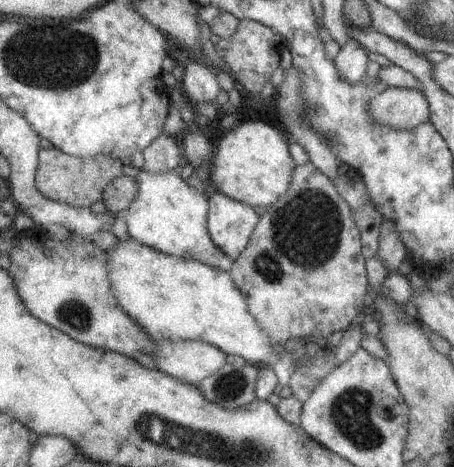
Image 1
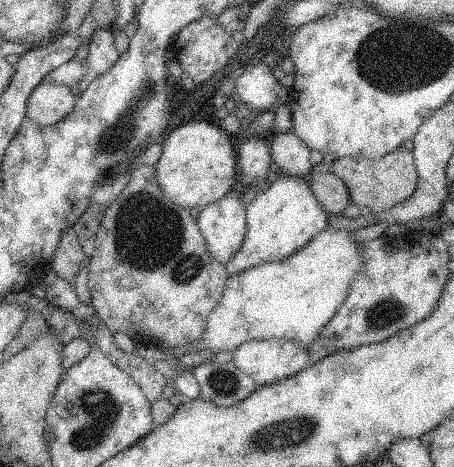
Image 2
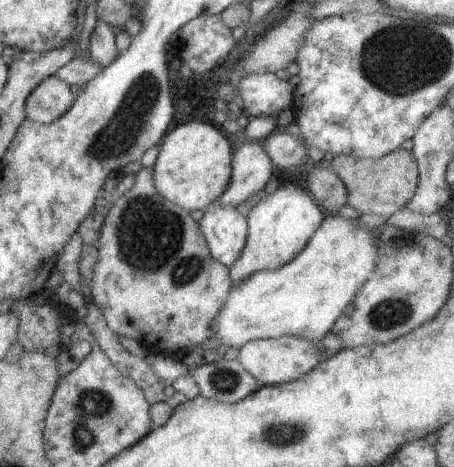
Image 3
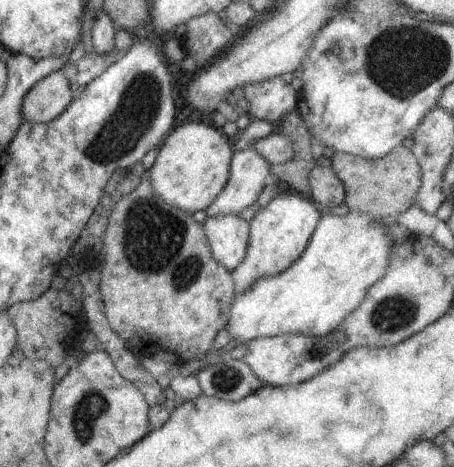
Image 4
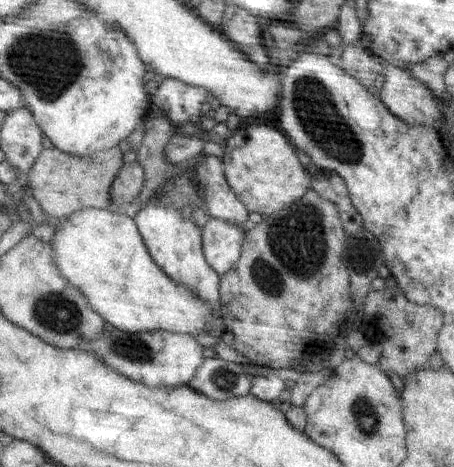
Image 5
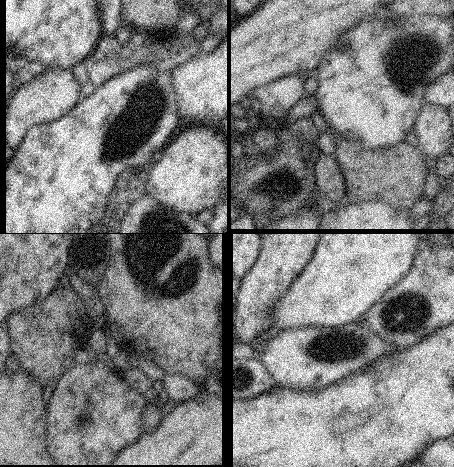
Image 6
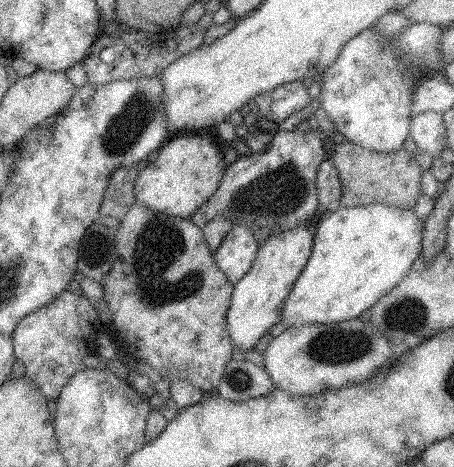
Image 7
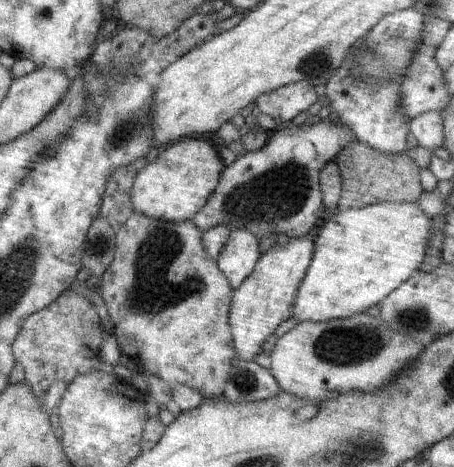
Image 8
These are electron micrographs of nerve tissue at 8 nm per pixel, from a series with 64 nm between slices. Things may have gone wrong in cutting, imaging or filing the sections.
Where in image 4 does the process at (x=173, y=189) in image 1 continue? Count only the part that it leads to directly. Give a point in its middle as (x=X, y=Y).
(x=278, y=235)

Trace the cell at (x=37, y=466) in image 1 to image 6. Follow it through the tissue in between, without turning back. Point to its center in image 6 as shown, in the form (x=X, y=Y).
(x=447, y=454)

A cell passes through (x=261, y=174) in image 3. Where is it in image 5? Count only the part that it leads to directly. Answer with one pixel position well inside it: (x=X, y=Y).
(x=220, y=202)

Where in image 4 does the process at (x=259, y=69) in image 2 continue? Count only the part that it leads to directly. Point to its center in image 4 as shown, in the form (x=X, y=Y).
(x=270, y=101)

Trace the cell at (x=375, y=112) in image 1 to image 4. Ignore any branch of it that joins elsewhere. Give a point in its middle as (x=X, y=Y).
(x=51, y=94)

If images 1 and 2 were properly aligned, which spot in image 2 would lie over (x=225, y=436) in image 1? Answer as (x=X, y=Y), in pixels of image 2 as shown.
(x=228, y=436)

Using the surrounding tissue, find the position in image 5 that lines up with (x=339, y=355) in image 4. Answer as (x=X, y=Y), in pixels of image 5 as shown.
(x=114, y=355)

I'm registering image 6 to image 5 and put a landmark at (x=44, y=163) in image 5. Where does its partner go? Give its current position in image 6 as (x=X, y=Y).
(x=412, y=158)

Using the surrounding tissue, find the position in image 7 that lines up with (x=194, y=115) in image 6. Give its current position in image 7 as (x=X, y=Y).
(x=188, y=116)

